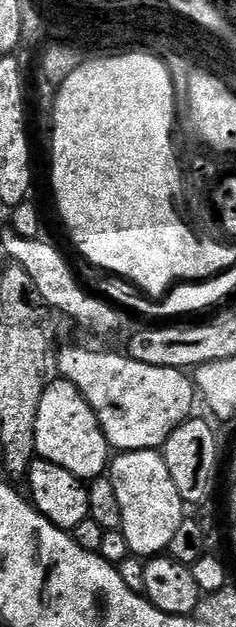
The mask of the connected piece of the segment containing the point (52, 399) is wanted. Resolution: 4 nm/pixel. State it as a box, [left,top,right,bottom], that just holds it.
[36,380,110,480]

